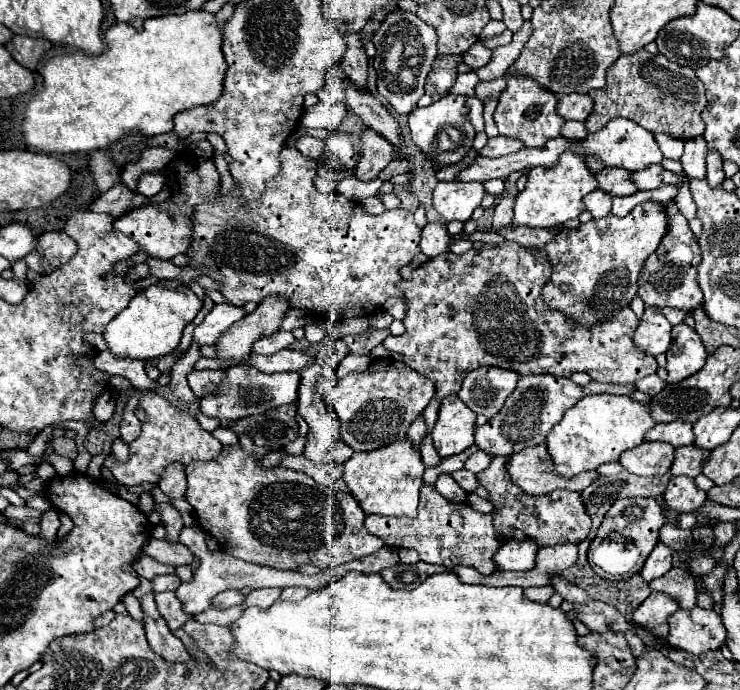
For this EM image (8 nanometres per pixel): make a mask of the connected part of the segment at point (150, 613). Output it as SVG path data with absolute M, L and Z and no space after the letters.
M144 594L140 598L140 606L144 612L144 628L146 628L146 638L164 660L168 662L190 662L190 654L186 652L184 644L170 632L166 620L156 608L154 594Z

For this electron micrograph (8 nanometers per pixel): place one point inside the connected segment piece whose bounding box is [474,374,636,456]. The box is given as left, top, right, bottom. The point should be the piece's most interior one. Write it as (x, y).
(538, 403)

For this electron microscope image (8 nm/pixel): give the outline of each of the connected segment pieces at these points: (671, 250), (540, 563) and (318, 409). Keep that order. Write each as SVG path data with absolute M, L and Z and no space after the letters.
M674 202L666 204L666 214L670 220L668 234L662 238L658 250L648 256L642 272L640 272L640 290L638 296L646 306L658 308L680 308L680 310L696 310L702 304L700 286L696 284L696 268L700 264L700 246L688 228L688 220L678 212Z
M560 544L560 546L544 546L538 550L536 566L530 572L504 572L498 570L490 576L484 576L472 568L456 568L454 572L460 574L464 582L486 584L486 586L544 586L550 584L550 576L564 572L566 568L574 566L578 556L576 544Z
M334 340L334 342L326 342L324 350L314 358L314 362L306 368L300 370L300 388L298 388L298 414L308 422L310 430L308 430L308 442L304 448L304 456L314 460L314 462L328 462L326 454L330 450L330 444L334 438L340 438L340 424L334 416L334 412L324 404L324 392L332 390L332 386L336 386L338 378L336 378L336 370L342 362L342 358L348 354L348 346L342 340Z

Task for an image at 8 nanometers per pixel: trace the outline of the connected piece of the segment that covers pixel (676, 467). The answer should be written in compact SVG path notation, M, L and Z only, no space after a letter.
M682 446L682 448L676 448L676 458L674 458L674 464L670 468L670 474L672 476L698 476L702 474L702 464L710 458L710 452L708 450L700 450L698 446Z

